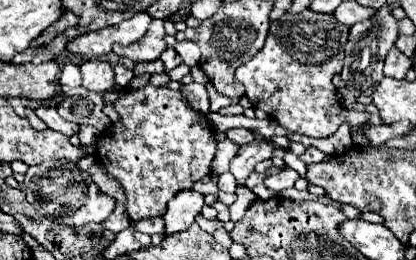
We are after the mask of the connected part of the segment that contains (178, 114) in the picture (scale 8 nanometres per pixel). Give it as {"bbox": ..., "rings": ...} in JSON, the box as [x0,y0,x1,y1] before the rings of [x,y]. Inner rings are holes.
{"bbox":[97,86,215,220],"rings":[[[143,86],[123,98],[119,98],[115,104],[115,110],[119,112],[119,120],[113,124],[111,132],[105,132],[105,138],[99,138],[97,144],[97,158],[105,166],[107,174],[115,178],[127,196],[127,212],[133,220],[143,220],[149,216],[163,216],[167,202],[181,190],[193,188],[193,184],[205,176],[211,174],[211,162],[215,156],[215,136],[211,130],[211,124],[207,116],[193,110],[181,92],[173,92],[169,88],[157,88],[157,86]]]}

